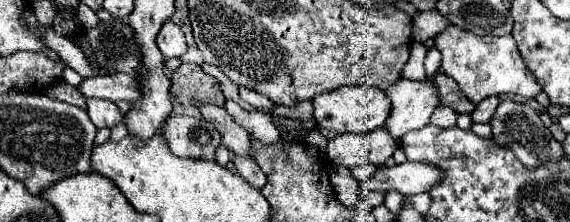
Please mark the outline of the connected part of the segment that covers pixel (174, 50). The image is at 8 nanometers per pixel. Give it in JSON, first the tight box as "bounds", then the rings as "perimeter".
{"bounds":[156,20,186,60],"perimeter":[[[166,20],[166,22],[162,24],[162,28],[160,28],[158,36],[156,36],[156,44],[158,44],[158,48],[160,48],[160,52],[162,52],[162,56],[164,56],[166,60],[170,60],[170,58],[174,58],[174,56],[182,56],[182,54],[186,52],[184,34],[182,34],[182,30],[180,30],[174,22],[170,22],[170,20]]]}

